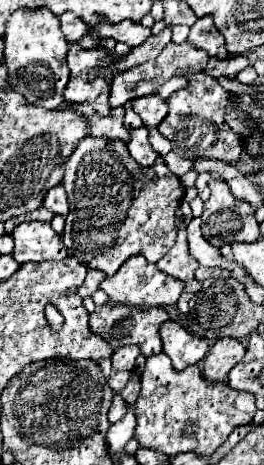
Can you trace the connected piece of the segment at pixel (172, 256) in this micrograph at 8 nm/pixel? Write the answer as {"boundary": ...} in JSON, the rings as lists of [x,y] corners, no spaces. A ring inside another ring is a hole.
{"boundary":[[[184,229],[178,233],[178,239],[176,239],[174,247],[156,265],[158,265],[160,271],[164,271],[166,275],[172,275],[172,277],[184,281],[186,285],[192,281],[192,291],[190,291],[192,295],[196,291],[200,291],[200,283],[194,277],[194,271],[198,269],[198,261],[194,261],[194,257],[188,251],[186,231]]]}

